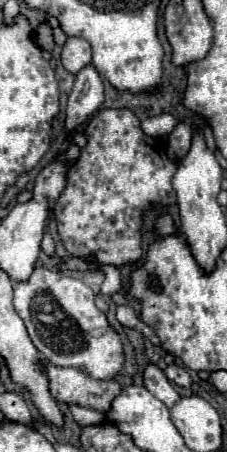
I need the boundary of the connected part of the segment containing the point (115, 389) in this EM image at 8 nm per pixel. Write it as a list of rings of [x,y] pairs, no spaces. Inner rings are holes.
[[[40,360],[40,364],[48,376],[50,394],[58,402],[78,404],[106,414],[112,400],[122,392],[122,386],[116,380],[94,380],[78,368],[58,368],[46,360]]]

